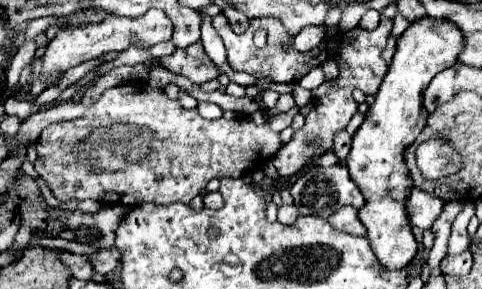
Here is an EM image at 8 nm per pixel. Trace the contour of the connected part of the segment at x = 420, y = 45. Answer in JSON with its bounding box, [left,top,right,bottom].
[346,17,464,269]

